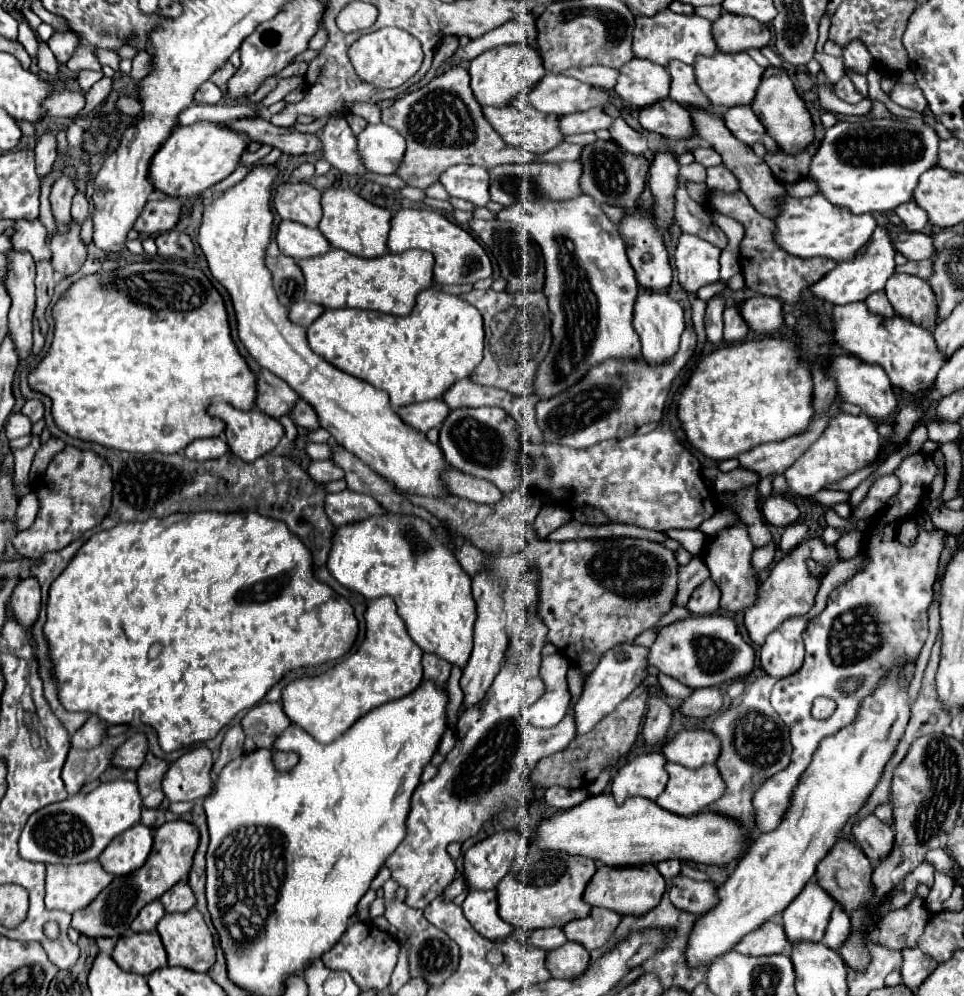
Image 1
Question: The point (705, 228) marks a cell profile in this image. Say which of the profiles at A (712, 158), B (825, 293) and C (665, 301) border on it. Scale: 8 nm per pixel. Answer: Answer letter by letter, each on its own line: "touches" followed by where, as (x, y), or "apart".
A: apart
B: apart
C: apart

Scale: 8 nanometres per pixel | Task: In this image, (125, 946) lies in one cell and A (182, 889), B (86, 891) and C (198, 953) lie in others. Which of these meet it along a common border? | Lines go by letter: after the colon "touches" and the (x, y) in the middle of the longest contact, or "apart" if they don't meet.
A: apart
B: apart
C: touches (163, 945)

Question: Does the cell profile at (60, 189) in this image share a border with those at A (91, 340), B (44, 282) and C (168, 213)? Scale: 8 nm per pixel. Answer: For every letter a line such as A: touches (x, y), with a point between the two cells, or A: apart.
A: apart
B: apart
C: apart

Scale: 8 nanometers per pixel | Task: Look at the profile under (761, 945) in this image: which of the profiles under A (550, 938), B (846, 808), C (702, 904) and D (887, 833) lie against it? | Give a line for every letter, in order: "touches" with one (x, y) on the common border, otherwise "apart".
A: apart
B: touches (754, 931)
C: apart
D: apart

